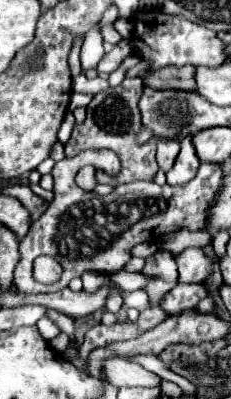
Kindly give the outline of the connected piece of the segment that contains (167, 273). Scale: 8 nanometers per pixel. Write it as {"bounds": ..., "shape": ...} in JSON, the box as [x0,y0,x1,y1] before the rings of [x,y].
{"bounds":[141,251,179,305],"shape":[[[157,251],[155,255],[147,257],[141,273],[151,277],[151,281],[145,285],[151,305],[159,305],[163,301],[163,297],[179,283],[177,281],[179,279],[177,263],[169,251]]]}

